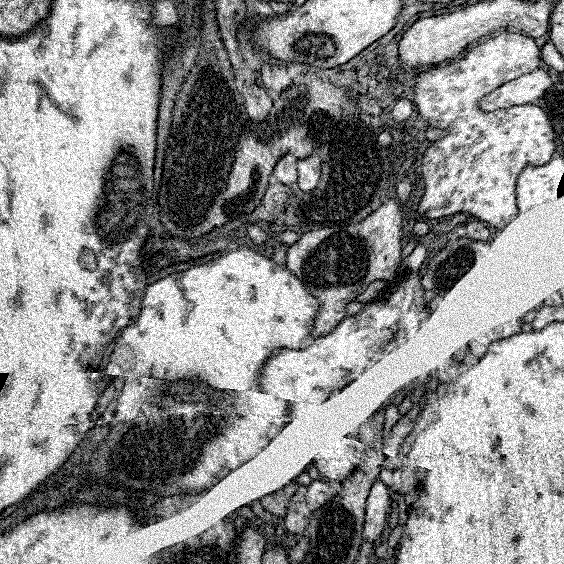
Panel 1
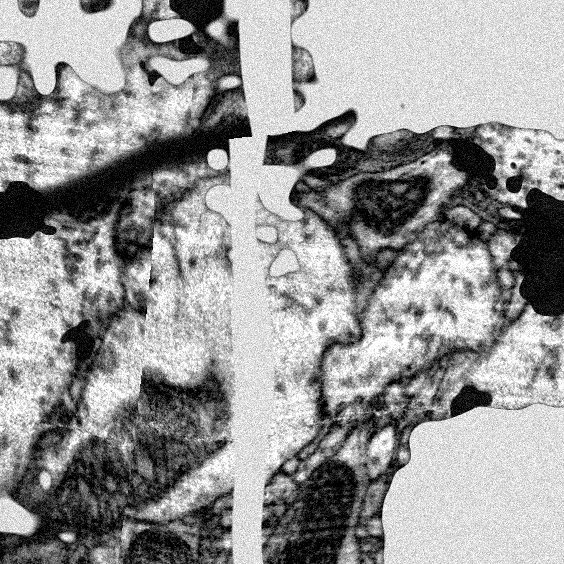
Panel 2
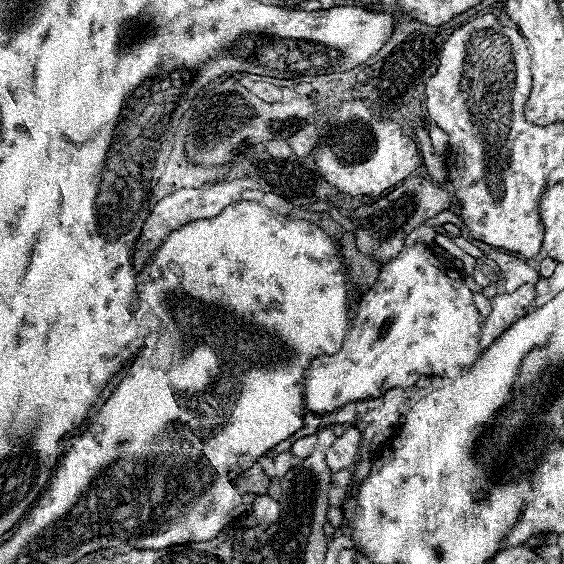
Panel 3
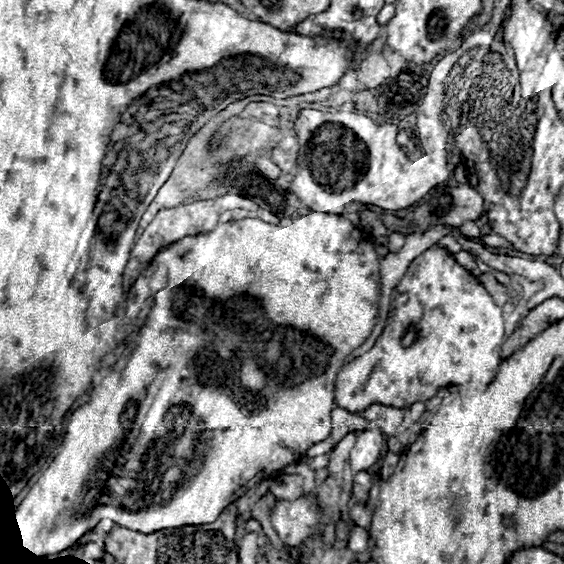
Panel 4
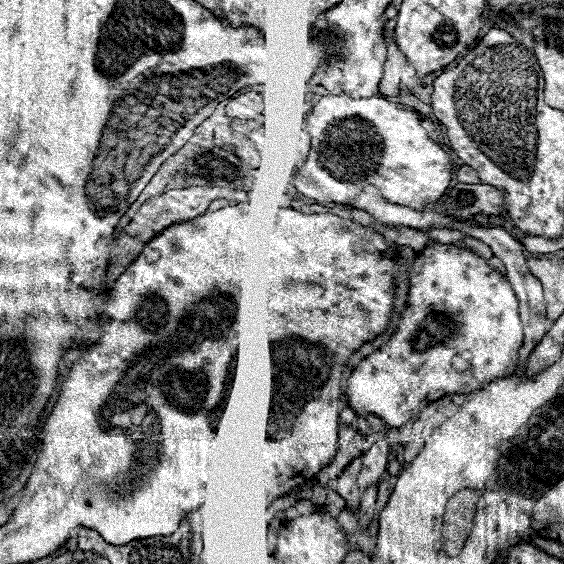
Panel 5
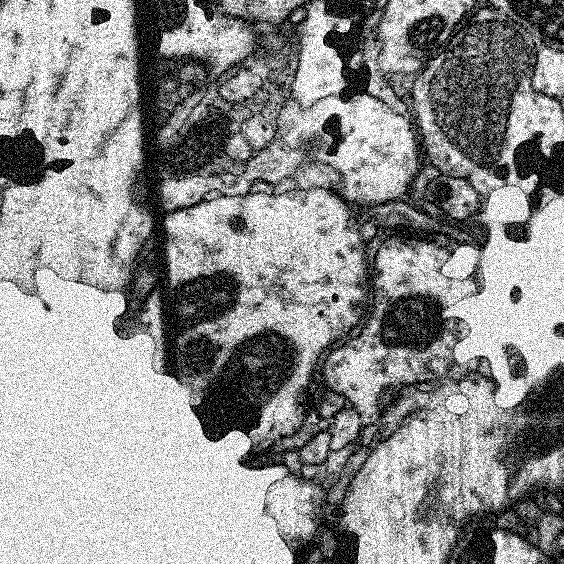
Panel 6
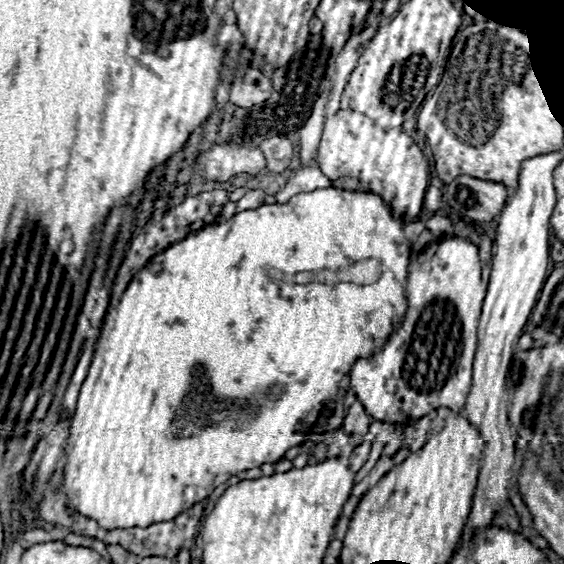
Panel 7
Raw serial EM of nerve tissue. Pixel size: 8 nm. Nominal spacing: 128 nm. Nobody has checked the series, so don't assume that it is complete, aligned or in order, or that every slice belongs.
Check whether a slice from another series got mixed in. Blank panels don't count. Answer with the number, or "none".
none

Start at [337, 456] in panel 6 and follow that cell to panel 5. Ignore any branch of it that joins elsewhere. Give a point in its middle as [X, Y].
[368, 504]

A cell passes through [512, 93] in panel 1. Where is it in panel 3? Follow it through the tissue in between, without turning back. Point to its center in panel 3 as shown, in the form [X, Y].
[561, 86]

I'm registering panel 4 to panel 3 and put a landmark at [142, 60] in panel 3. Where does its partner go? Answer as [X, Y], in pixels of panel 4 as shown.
[136, 83]

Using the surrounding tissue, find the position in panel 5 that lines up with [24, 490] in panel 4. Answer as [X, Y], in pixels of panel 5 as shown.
[9, 502]

